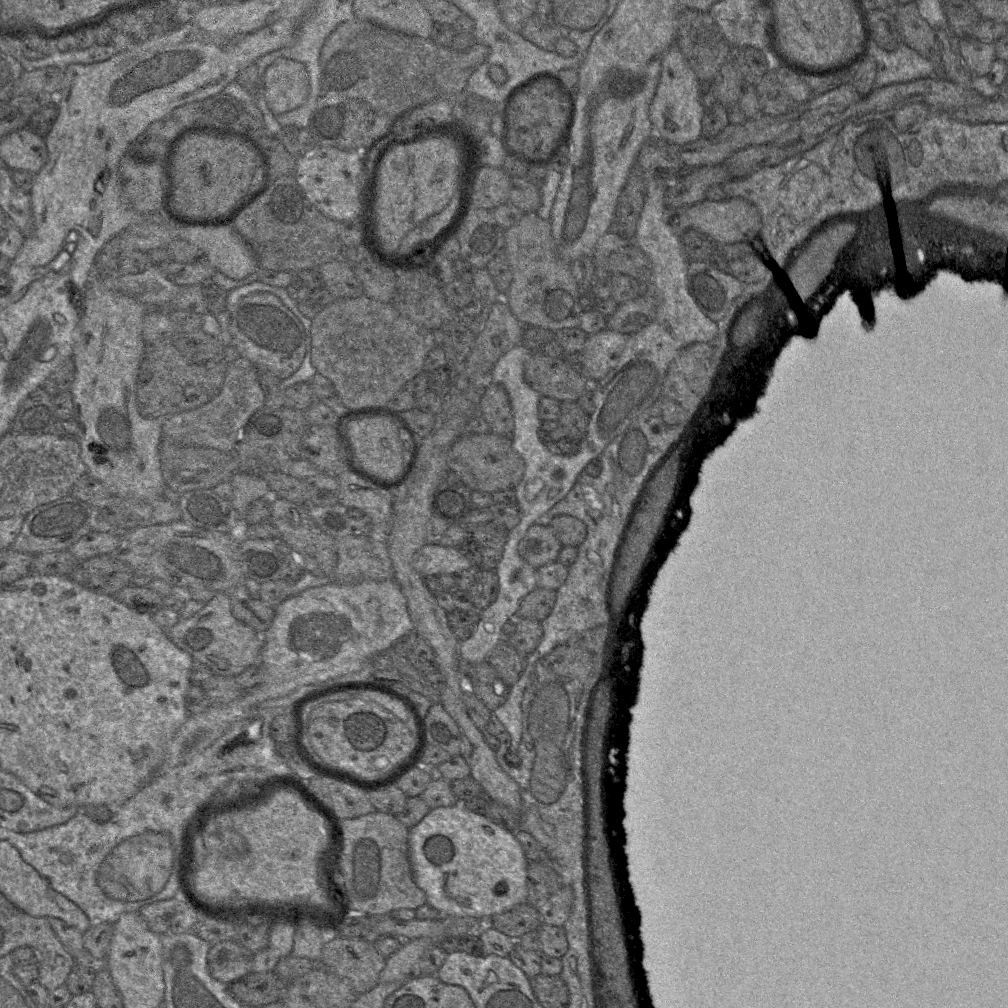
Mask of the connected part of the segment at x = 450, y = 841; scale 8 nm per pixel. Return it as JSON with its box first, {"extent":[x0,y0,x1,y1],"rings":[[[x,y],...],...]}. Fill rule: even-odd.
{"extent":[408,803,529,919],"rings":[[[461,803],[431,809],[408,834],[408,855],[416,885],[426,895],[426,903],[443,916],[490,919],[492,916],[527,903],[529,861],[513,831],[508,831],[485,815],[474,813]]]}

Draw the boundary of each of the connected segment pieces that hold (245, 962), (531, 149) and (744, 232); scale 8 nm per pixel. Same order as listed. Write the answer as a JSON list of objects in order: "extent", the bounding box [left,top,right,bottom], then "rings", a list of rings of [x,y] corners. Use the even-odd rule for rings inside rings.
[{"extent":[207,941,254,985],"rings":[[[235,941],[210,944],[207,954],[210,975],[227,985],[241,979],[252,970],[254,953]]]},{"extent":[507,80,567,160],"rings":[[[541,80],[523,89],[512,99],[508,108],[507,151],[526,160],[544,160],[565,124],[567,113],[567,99],[554,82]]]},{"extent":[688,197,762,245],"rings":[[[727,197],[720,201],[704,199],[688,208],[688,217],[691,228],[705,234],[717,245],[749,242],[760,234],[762,226],[758,208],[750,201],[738,197]]]}]

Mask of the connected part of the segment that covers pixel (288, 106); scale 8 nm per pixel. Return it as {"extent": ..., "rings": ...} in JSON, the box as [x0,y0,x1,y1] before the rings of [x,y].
{"extent":[264,57,310,117],"rings":[[[286,57],[276,59],[264,74],[264,97],[275,117],[302,106],[310,93],[306,66]]]}

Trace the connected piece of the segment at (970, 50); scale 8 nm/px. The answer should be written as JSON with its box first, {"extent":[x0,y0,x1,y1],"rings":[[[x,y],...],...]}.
{"extent":[958,38,996,76],"rings":[[[975,38],[959,39],[958,53],[973,76],[987,75],[996,59],[994,44]]]}

